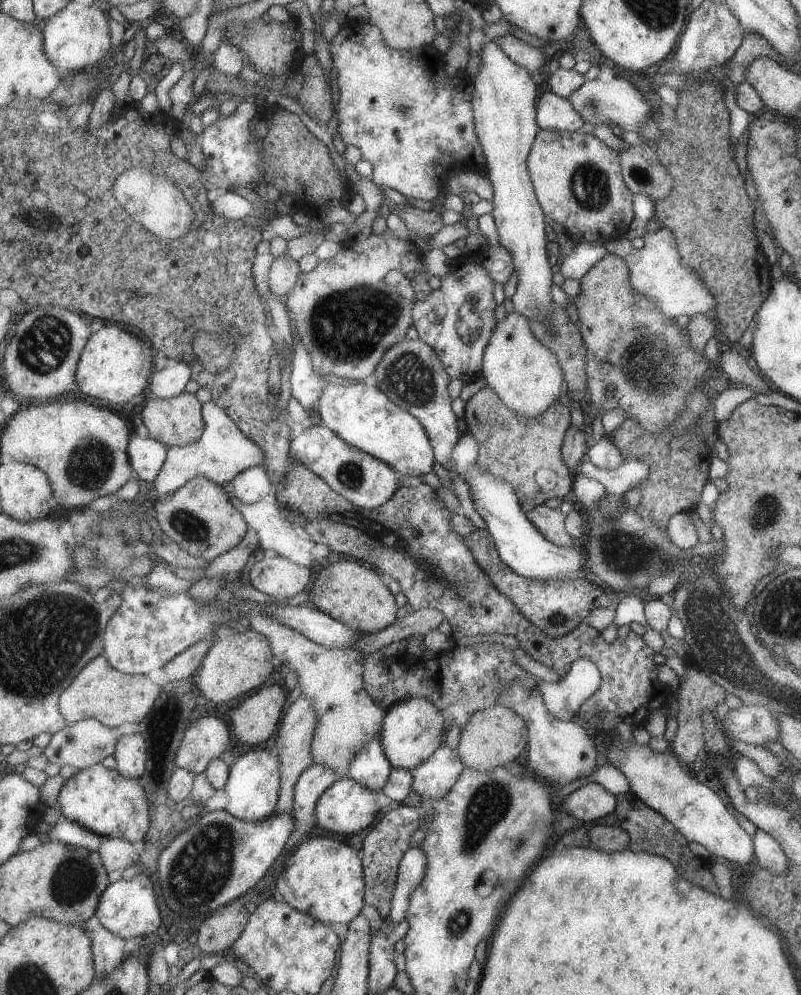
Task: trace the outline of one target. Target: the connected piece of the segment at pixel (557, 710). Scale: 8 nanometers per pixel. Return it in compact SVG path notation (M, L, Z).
M593 656L579 657L573 661L562 681L539 684L548 711L555 720L577 719L579 708L585 700L601 688L601 672L593 660Z

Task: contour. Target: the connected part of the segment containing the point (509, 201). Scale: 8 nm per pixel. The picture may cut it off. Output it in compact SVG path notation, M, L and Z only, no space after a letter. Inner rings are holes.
M487 42L481 53L480 72L477 75L476 92L473 101L474 116L476 117L476 131L482 142L485 156L488 160L488 174L494 186L492 215L502 246L513 258L514 270L517 271L518 283L516 292L510 297L513 311L520 312L529 320L546 321L557 305L551 298L551 284L553 270L547 256L547 236L545 236L545 211L532 181L532 174L528 167L528 156L531 154L536 136L540 134L537 118L537 86L529 74L529 69L517 64L505 54L505 51L495 42Z

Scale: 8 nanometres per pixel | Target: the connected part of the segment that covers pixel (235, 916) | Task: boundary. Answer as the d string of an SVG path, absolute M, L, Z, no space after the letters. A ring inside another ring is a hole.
M224 906L217 910L217 912L211 914L211 916L205 918L203 924L197 926L197 944L203 950L203 952L212 955L221 953L222 951L230 952L235 941L240 938L248 926L248 920L252 914L247 913L247 908L241 906Z

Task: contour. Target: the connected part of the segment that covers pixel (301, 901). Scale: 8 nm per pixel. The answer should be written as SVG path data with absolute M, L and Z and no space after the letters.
M311 838L306 842L301 843L297 849L291 854L289 860L286 860L287 866L281 876L279 876L279 890L285 901L293 908L309 913L315 919L323 923L331 924L349 924L353 919L361 914L363 906L366 903L366 876L364 873L364 862L357 852L348 844L337 842L333 838Z

